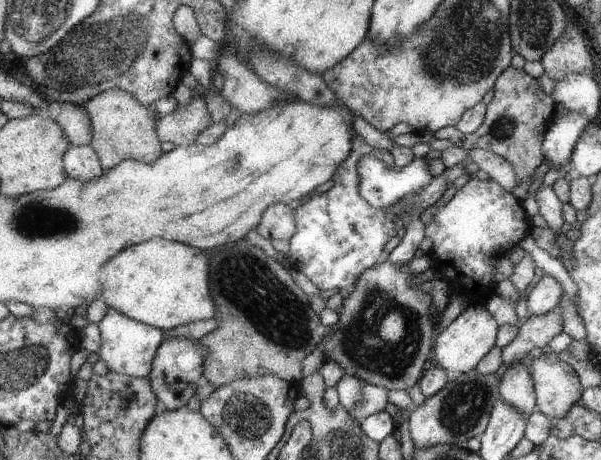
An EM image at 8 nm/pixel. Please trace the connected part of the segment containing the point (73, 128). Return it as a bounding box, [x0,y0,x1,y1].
[44,102,92,146]

